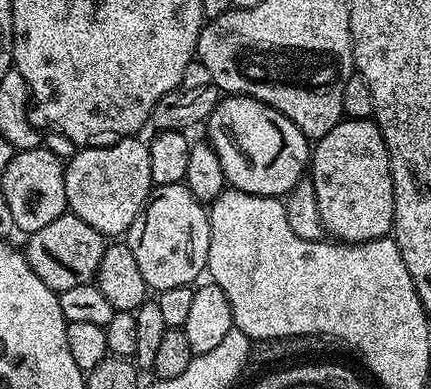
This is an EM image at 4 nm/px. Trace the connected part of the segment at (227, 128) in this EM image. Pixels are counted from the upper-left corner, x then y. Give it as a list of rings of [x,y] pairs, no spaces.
[[[228,95],[221,99],[206,122],[206,140],[222,159],[225,182],[250,195],[283,198],[310,169],[310,138],[286,115],[253,97]]]

